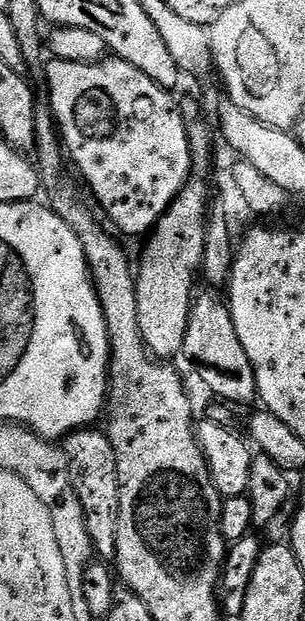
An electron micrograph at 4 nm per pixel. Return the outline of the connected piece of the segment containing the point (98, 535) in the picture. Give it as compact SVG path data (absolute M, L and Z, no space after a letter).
M86 428L66 434L63 449L71 472L71 488L83 508L87 536L102 559L113 560L117 556L119 532L119 468L115 464L115 448L111 448L108 433L97 429Z

